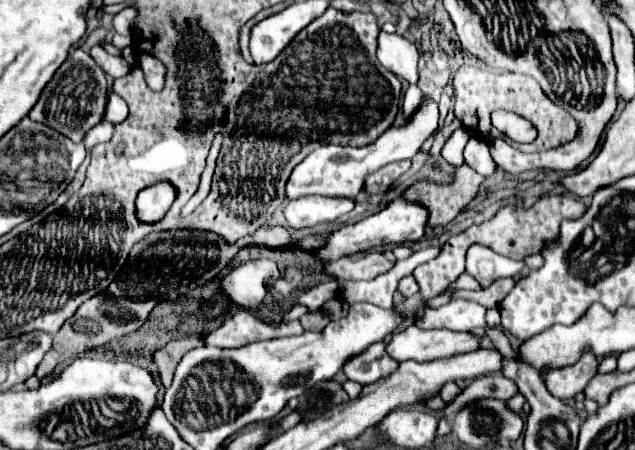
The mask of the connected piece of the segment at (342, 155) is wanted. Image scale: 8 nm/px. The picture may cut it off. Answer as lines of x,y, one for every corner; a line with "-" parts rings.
427,99
423,107
419,107
419,115
411,119
411,123
405,123
403,127
389,127
375,143
365,147
339,147
339,145
323,145
315,149
311,155
307,155
291,173
287,181
285,195
287,199
299,199
305,195
325,195
325,197
355,197
363,187
367,175
373,171
379,171
381,167
411,159
421,145
437,131
439,127
439,109
437,105

